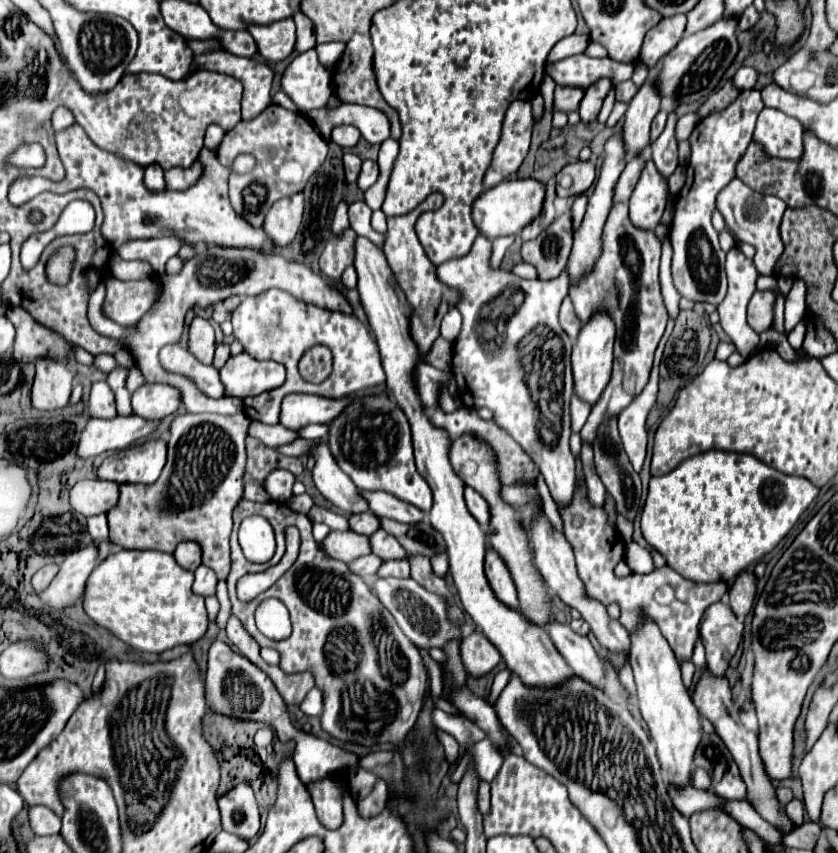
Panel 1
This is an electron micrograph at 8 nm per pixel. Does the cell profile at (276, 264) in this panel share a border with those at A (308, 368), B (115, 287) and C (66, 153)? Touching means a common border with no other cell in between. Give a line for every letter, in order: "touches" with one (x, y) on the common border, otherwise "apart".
A: apart
B: touches (115, 321)
C: touches (240, 246)

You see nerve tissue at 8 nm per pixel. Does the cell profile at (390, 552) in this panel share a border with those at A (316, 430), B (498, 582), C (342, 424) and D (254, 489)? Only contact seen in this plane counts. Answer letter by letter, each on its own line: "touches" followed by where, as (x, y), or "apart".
A: apart
B: apart
C: apart
D: apart

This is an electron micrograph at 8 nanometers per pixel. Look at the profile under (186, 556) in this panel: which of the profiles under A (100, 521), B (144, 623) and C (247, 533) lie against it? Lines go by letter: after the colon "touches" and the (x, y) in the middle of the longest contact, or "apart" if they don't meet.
A: apart
B: touches (180, 565)
C: apart

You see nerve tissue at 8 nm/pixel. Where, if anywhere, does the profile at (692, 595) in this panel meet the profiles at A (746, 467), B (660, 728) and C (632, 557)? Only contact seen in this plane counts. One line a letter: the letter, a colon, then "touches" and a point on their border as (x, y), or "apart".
A: touches (691, 579)
B: touches (659, 630)
C: touches (643, 573)

